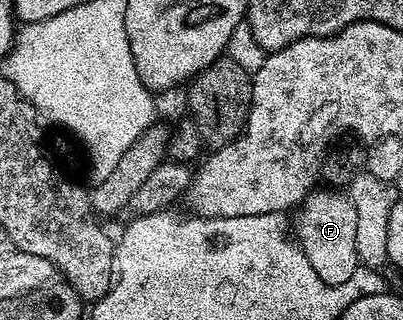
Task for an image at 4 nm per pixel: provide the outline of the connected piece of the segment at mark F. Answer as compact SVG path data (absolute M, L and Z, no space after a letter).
M311 191L296 218L296 242L326 285L343 285L360 266L356 254L356 210L349 197L334 192Z

